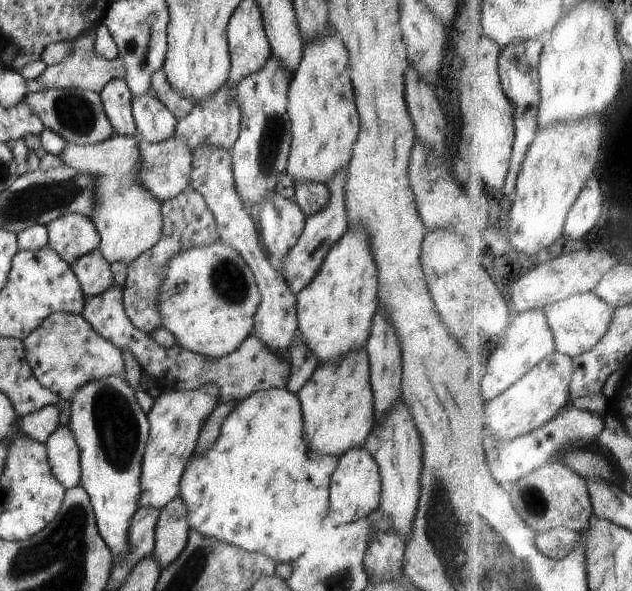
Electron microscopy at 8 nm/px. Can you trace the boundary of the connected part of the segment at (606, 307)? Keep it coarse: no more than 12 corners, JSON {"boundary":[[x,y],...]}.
{"boundary":[[597,291],[549,304],[558,351],[576,358],[609,333],[616,309]]}

